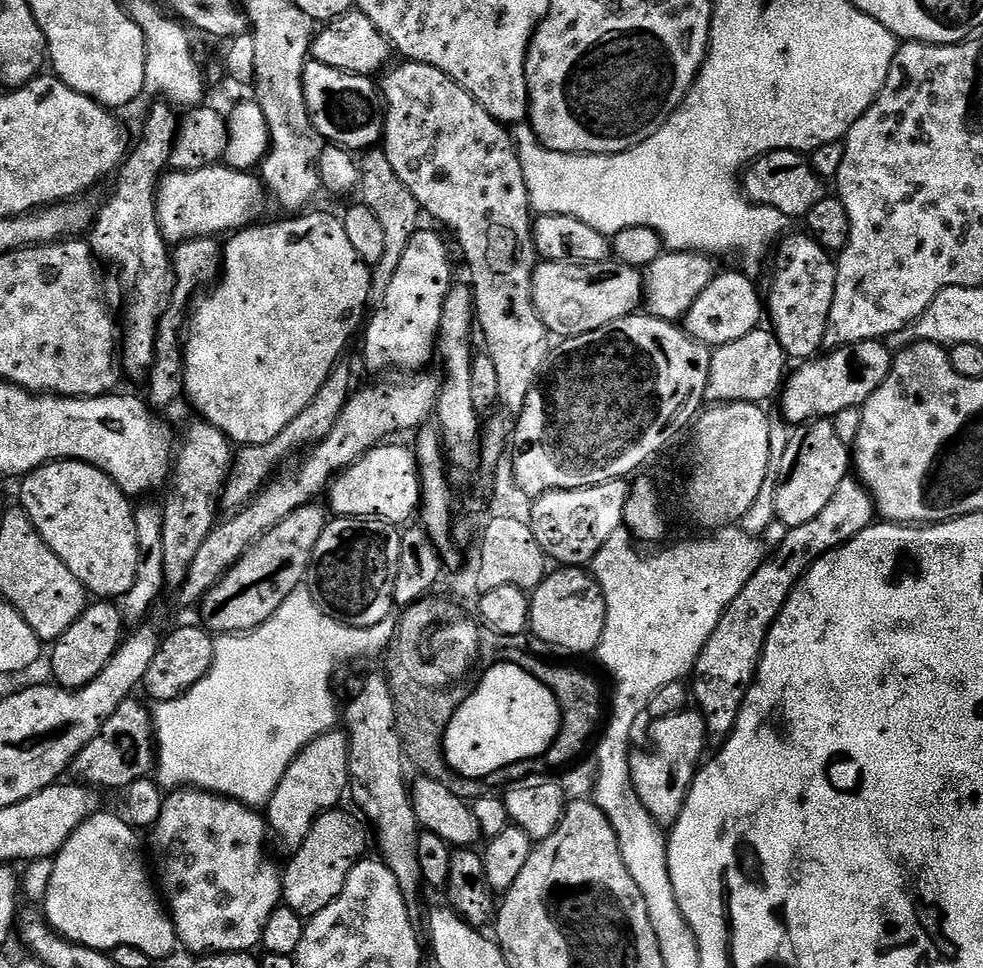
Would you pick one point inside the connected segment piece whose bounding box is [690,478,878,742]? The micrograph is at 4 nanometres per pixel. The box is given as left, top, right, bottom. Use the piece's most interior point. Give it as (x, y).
(719, 683)

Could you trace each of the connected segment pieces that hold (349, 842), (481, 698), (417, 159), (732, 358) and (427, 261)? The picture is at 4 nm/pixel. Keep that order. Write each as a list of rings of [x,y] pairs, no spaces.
[[[333,810],[324,812],[310,826],[310,834],[306,834],[306,842],[291,853],[292,861],[282,872],[284,882],[283,903],[305,918],[311,918],[330,902],[334,902],[342,894],[346,886],[346,878],[350,878],[350,870],[362,859],[365,859],[370,844],[370,832],[365,821],[359,815],[351,816],[348,812]]]
[[[509,662],[496,664],[480,685],[460,700],[460,709],[444,735],[444,757],[458,775],[484,780],[512,764],[543,757],[559,733],[560,716],[554,693],[534,674]]]
[[[400,62],[397,68],[395,66],[389,67],[379,77],[379,80],[378,96],[382,101],[382,150],[394,170],[394,174],[398,174],[398,178],[404,183],[406,190],[419,202],[421,209],[427,215],[429,212],[438,223],[445,224],[456,235],[456,244],[460,247],[460,252],[464,255],[465,262],[468,263],[469,278],[467,277],[467,279],[470,281],[472,297],[476,299],[478,332],[479,335],[480,332],[484,335],[484,344],[488,347],[485,348],[486,355],[494,358],[494,367],[498,374],[499,407],[501,409],[504,407],[506,411],[512,412],[511,414],[518,414],[522,410],[522,406],[526,406],[526,394],[530,394],[530,390],[539,380],[540,373],[544,370],[544,365],[548,362],[550,355],[550,343],[548,344],[550,333],[548,327],[542,322],[532,297],[532,273],[536,271],[538,263],[536,247],[532,241],[532,222],[534,216],[530,211],[528,191],[526,190],[524,175],[520,166],[520,156],[516,153],[516,145],[513,144],[509,129],[505,125],[499,124],[493,116],[486,114],[486,110],[482,110],[482,106],[478,106],[478,102],[474,97],[466,94],[466,90],[462,90],[462,86],[458,86],[449,76],[442,74],[442,70],[438,70],[434,66],[426,66],[425,64],[417,64],[415,62]]]
[[[767,327],[755,328],[746,338],[738,338],[738,342],[723,344],[712,352],[710,362],[710,378],[706,382],[705,401],[717,404],[747,404],[763,405],[781,391],[786,379],[784,372],[786,357],[782,346],[776,340],[776,333]]]
[[[418,230],[410,238],[406,250],[402,254],[402,262],[398,262],[398,270],[394,270],[394,279],[384,291],[384,299],[379,301],[376,313],[367,321],[364,332],[364,364],[372,372],[384,372],[387,368],[397,368],[400,374],[416,374],[431,362],[438,348],[440,323],[446,294],[452,289],[452,256],[448,253],[448,244],[436,232]]]

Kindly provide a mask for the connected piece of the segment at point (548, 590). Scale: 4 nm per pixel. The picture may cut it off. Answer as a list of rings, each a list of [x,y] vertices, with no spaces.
[[[560,566],[549,571],[544,581],[531,593],[528,618],[531,635],[536,635],[542,643],[561,648],[564,652],[592,654],[600,645],[604,629],[604,596],[596,581],[583,567]]]

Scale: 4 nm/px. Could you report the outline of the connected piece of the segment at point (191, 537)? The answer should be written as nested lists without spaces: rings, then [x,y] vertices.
[[[203,418],[197,421],[197,424],[192,424],[185,430],[184,441],[181,444],[179,441],[170,473],[170,487],[167,489],[167,492],[169,491],[168,501],[163,501],[162,504],[164,509],[164,525],[162,526],[164,582],[169,589],[183,589],[184,579],[188,577],[188,571],[198,554],[198,549],[202,546],[202,542],[206,542],[212,529],[216,527],[218,523],[216,511],[218,513],[221,511],[224,484],[228,480],[234,459],[234,445],[228,435]]]

